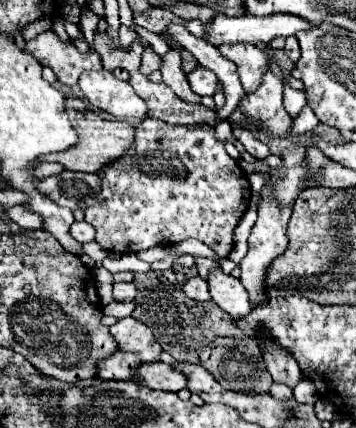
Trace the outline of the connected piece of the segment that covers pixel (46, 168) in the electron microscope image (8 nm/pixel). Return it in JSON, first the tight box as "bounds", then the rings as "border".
{"bounds":[34,163,64,179],"border":[[[42,163],[38,168],[34,171],[34,177],[37,179],[44,179],[51,175],[60,174],[60,172],[64,171],[64,167],[58,163]]]}

